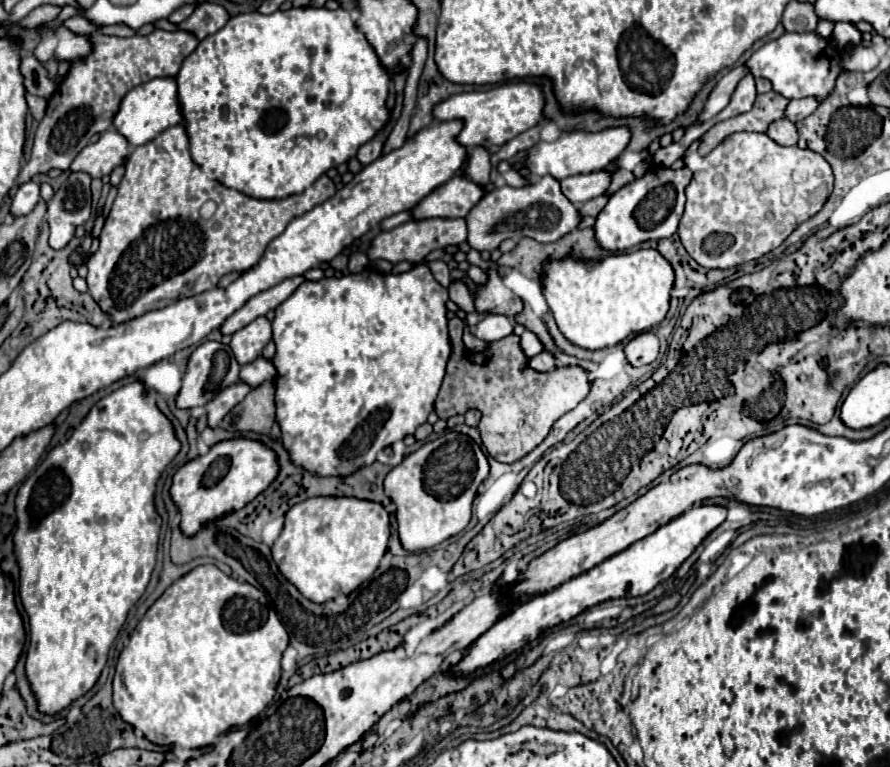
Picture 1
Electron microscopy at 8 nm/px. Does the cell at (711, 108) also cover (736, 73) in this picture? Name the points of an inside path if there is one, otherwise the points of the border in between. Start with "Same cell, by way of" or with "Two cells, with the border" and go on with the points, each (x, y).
Same cell, by way of (719, 90)

